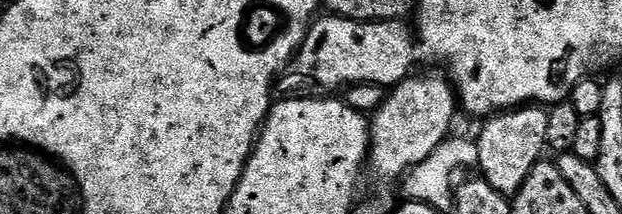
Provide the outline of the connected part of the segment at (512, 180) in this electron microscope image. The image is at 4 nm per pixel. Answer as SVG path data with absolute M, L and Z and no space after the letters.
M522 106L496 113L484 121L481 136L476 137L479 146L477 168L480 175L492 188L507 198L516 196L527 182L527 174L541 163L547 152L545 135L549 113L541 106Z

